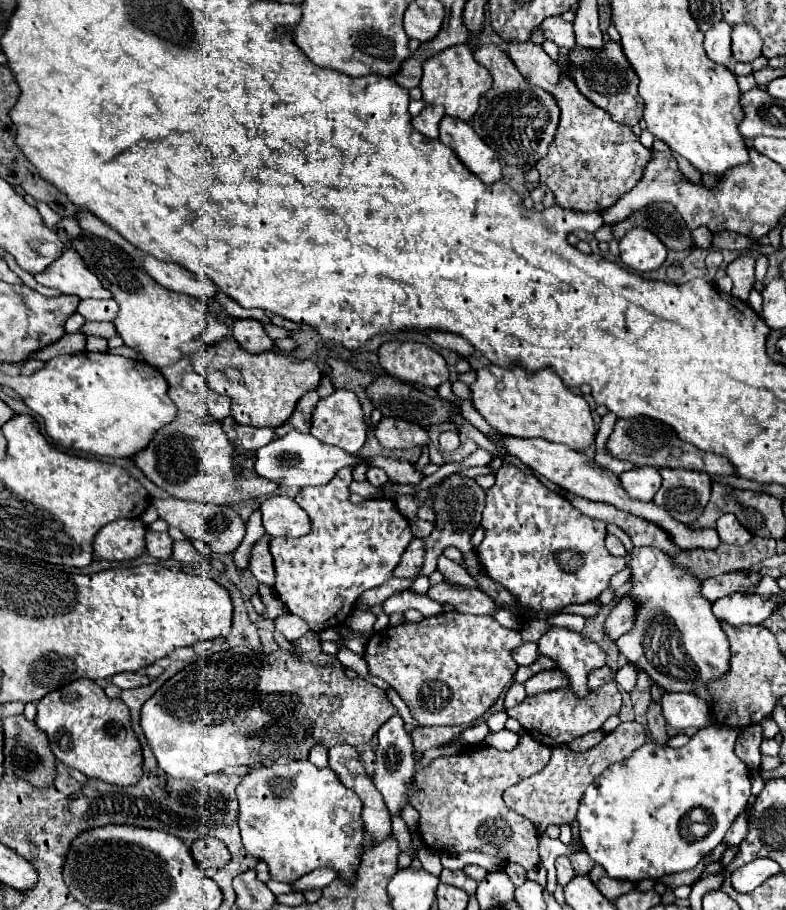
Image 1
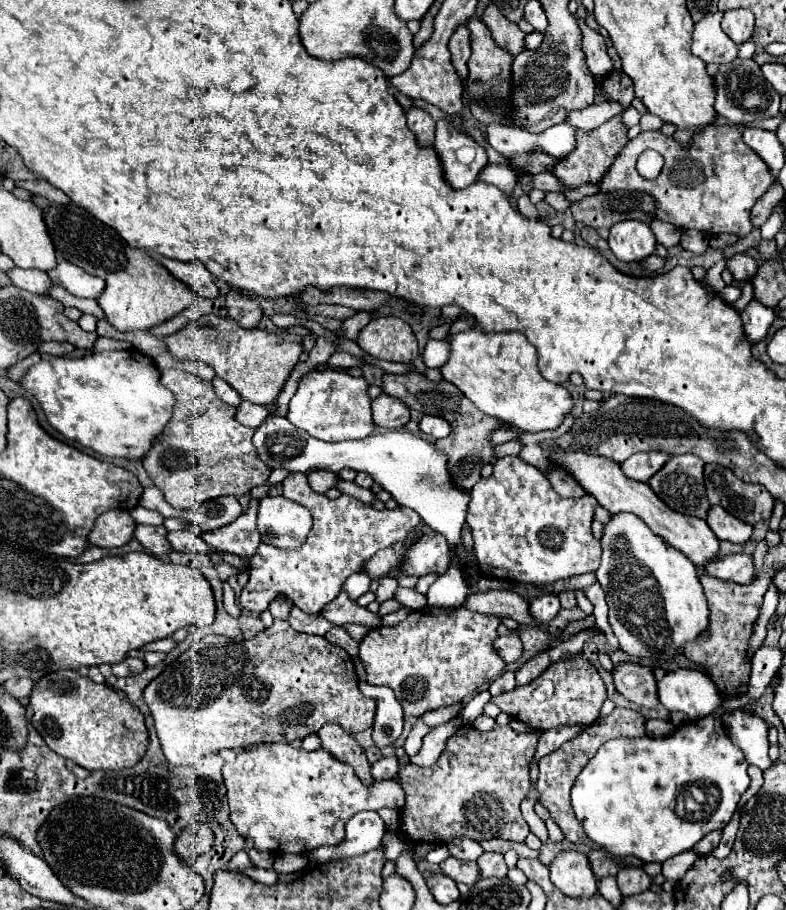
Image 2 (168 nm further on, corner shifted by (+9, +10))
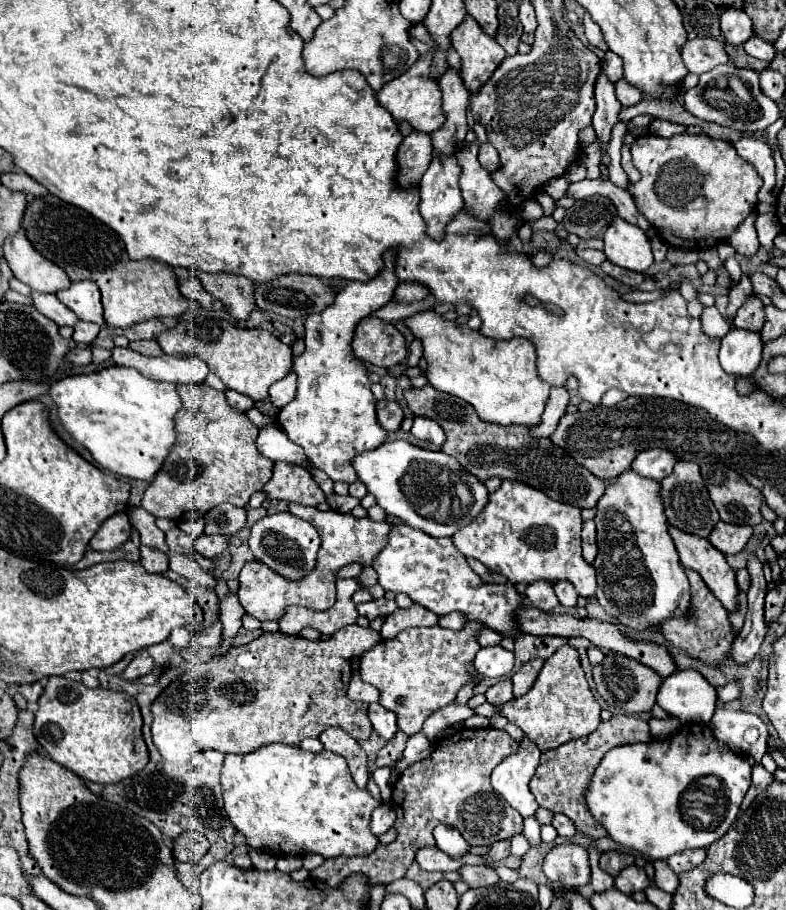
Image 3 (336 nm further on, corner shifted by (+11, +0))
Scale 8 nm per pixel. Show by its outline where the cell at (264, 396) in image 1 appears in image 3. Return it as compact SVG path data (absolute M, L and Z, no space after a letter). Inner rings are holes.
M203 318L203 320L179 320L173 328L163 330L157 336L159 346L165 354L197 356L205 360L213 374L235 392L251 396L255 402L269 398L269 386L291 372L291 346L283 344L275 334L257 328L239 328L227 320Z

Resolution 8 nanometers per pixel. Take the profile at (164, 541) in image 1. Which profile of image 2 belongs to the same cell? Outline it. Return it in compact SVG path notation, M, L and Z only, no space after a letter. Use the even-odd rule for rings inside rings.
M139 524L135 528L135 538L143 544L143 548L147 548L153 556L163 556L169 550L169 542L167 542L167 530L165 526L145 526Z

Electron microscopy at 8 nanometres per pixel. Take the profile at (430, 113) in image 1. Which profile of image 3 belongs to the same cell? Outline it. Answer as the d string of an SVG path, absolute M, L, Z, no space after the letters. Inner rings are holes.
M411 132L403 138L401 148L397 150L397 184L401 188L413 188L425 174L431 162L431 142L429 134Z

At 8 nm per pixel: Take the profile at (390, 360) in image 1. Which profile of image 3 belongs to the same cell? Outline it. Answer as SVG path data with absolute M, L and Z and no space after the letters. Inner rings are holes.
M375 316L363 318L353 334L353 354L373 366L395 366L407 356L405 338L401 332L385 320Z

